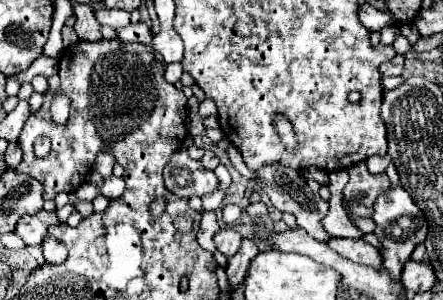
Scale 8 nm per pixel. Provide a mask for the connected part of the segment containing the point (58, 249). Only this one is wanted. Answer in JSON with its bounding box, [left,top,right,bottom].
[42,237,68,265]

